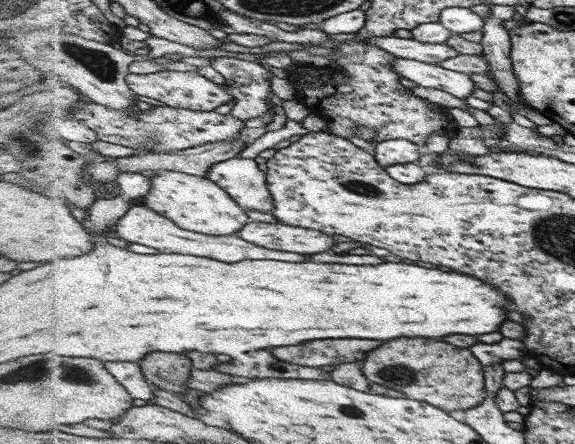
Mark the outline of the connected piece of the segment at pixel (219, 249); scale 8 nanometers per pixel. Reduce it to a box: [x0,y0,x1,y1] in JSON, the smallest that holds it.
[114,205,304,262]

